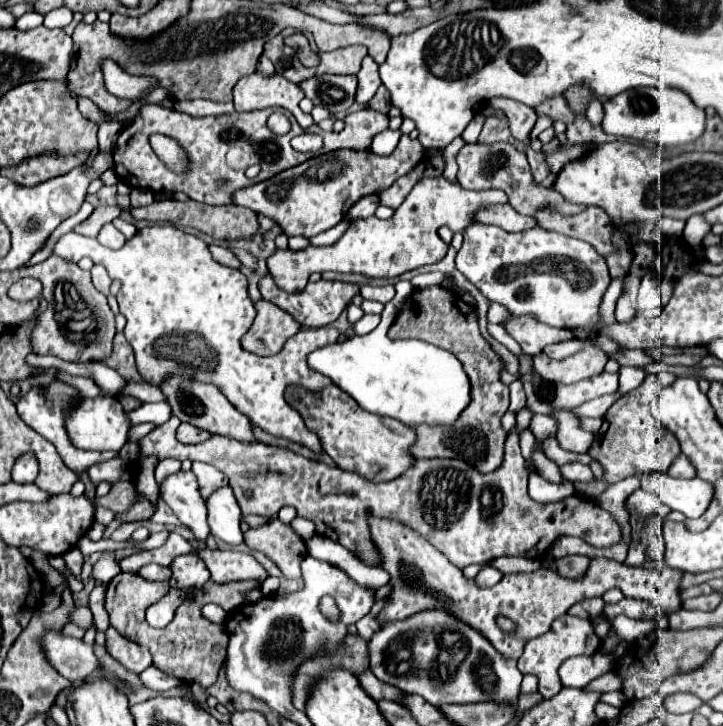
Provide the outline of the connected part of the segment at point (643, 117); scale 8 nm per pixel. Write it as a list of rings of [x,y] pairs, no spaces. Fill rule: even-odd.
[[[639,87],[619,93],[603,103],[601,129],[607,135],[627,137],[635,141],[651,141],[657,145],[683,145],[701,137],[705,129],[705,111],[699,109],[683,91],[679,89],[651,89]]]

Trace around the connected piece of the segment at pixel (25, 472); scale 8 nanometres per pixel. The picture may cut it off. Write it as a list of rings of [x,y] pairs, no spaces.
[[[31,453],[21,455],[17,459],[15,467],[13,467],[13,481],[17,481],[17,483],[33,483],[35,477],[37,477],[37,471],[39,471],[39,467],[37,467],[35,457]]]

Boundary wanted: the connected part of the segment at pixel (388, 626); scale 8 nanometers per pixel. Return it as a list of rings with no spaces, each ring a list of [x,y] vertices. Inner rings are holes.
[[[419,611],[399,623],[383,623],[367,641],[371,673],[381,681],[407,693],[417,693],[431,705],[445,703],[515,703],[521,673],[515,659],[503,659],[479,631],[459,623],[447,611]],[[479,667],[487,667],[487,677],[475,677]]]

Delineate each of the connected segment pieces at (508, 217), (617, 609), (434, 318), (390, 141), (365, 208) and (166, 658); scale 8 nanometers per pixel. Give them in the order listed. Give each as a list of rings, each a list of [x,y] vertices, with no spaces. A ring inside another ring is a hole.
[[[509,203],[503,205],[491,205],[475,211],[473,215],[475,223],[485,223],[485,225],[497,225],[505,231],[525,231],[537,227],[537,221],[533,217],[523,217],[511,209]]]
[[[623,597],[619,603],[605,605],[605,613],[611,619],[617,615],[627,615],[631,619],[653,619],[659,615],[659,611],[655,611],[655,607],[643,603],[641,599],[627,599],[627,597]]]
[[[439,285],[413,289],[413,293],[403,303],[403,309],[395,317],[391,329],[391,339],[421,339],[429,341],[449,353],[453,353],[471,381],[471,403],[459,415],[451,427],[415,427],[417,439],[411,447],[411,455],[419,457],[455,457],[469,461],[479,471],[495,471],[503,463],[503,445],[505,429],[501,427],[501,417],[509,407],[509,387],[501,383],[499,375],[505,369],[505,363],[483,339],[477,323],[477,311],[473,305],[467,305],[455,291],[443,289]]]
[[[387,129],[383,131],[381,135],[375,135],[377,139],[373,139],[373,145],[371,145],[371,151],[375,151],[377,155],[389,155],[397,143],[399,143],[399,137],[401,137],[401,131],[393,131],[393,129]]]
[[[363,197],[359,199],[351,209],[349,209],[349,219],[359,219],[359,217],[369,217],[375,213],[379,205],[377,197]]]
[[[207,581],[199,591],[195,591],[193,595],[189,595],[177,609],[175,619],[159,631],[159,639],[155,641],[155,645],[151,645],[149,641],[149,651],[153,655],[153,665],[169,675],[175,675],[183,681],[189,683],[199,683],[203,687],[209,687],[217,681],[219,669],[225,663],[227,657],[227,633],[223,631],[221,625],[209,623],[203,615],[201,615],[201,607],[205,603],[217,603],[219,607],[223,607],[227,613],[237,611],[239,607],[251,603],[247,599],[247,593],[253,589],[259,589],[261,583],[257,581],[231,581],[225,585],[215,585],[213,581]]]

